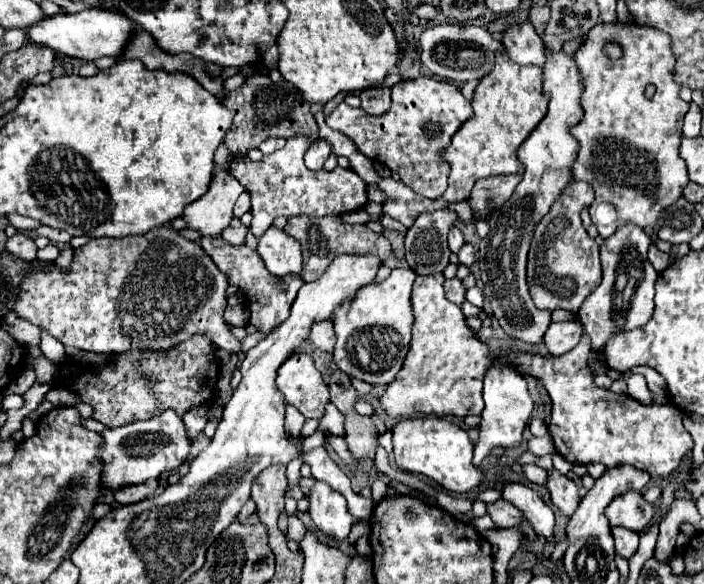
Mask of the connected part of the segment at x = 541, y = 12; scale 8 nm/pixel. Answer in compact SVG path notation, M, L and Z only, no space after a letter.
M534 6L530 10L530 22L540 36L544 34L544 28L546 28L548 20L550 20L550 8L548 6Z

